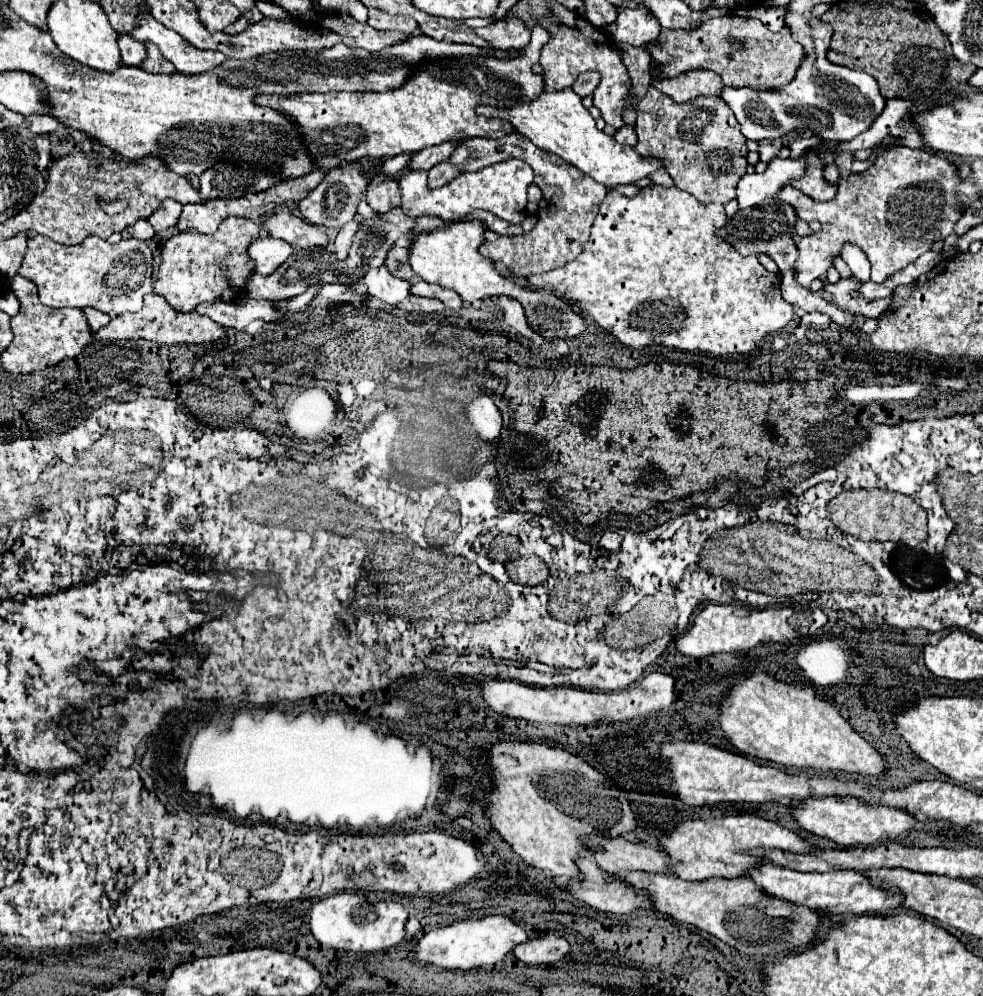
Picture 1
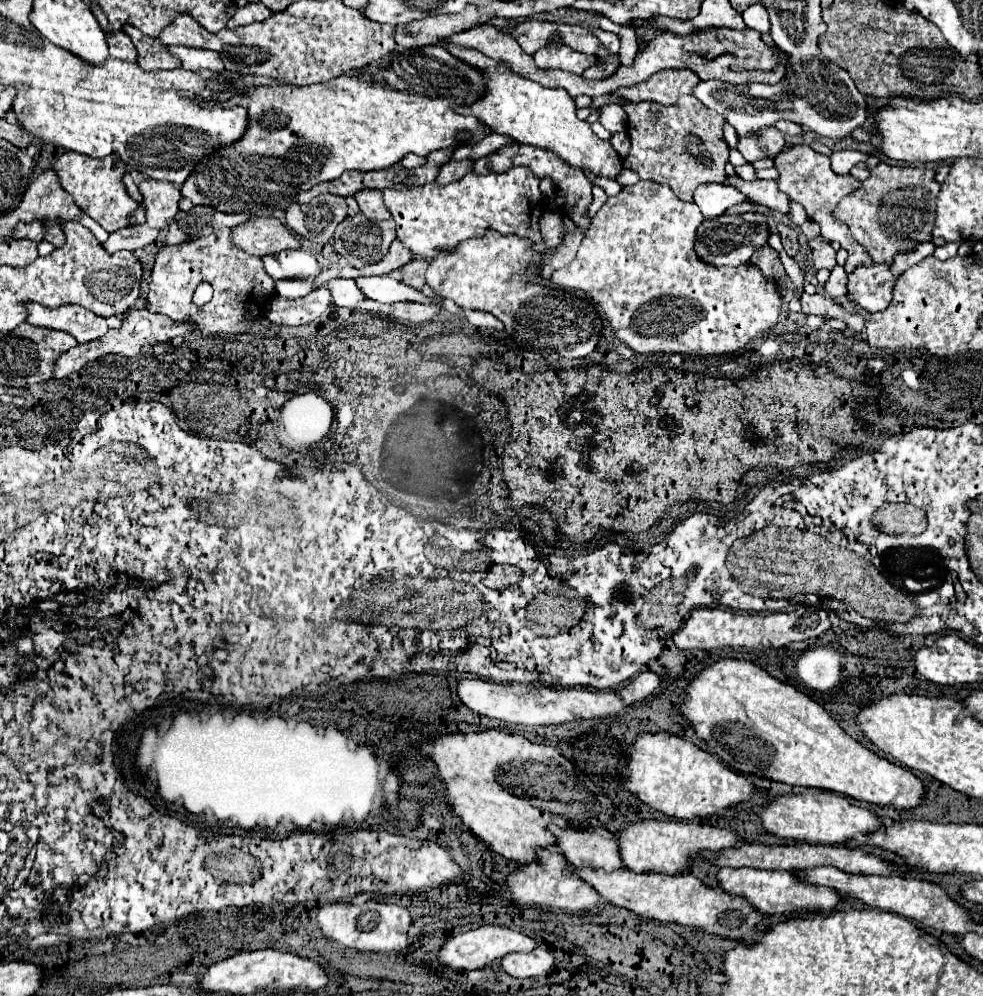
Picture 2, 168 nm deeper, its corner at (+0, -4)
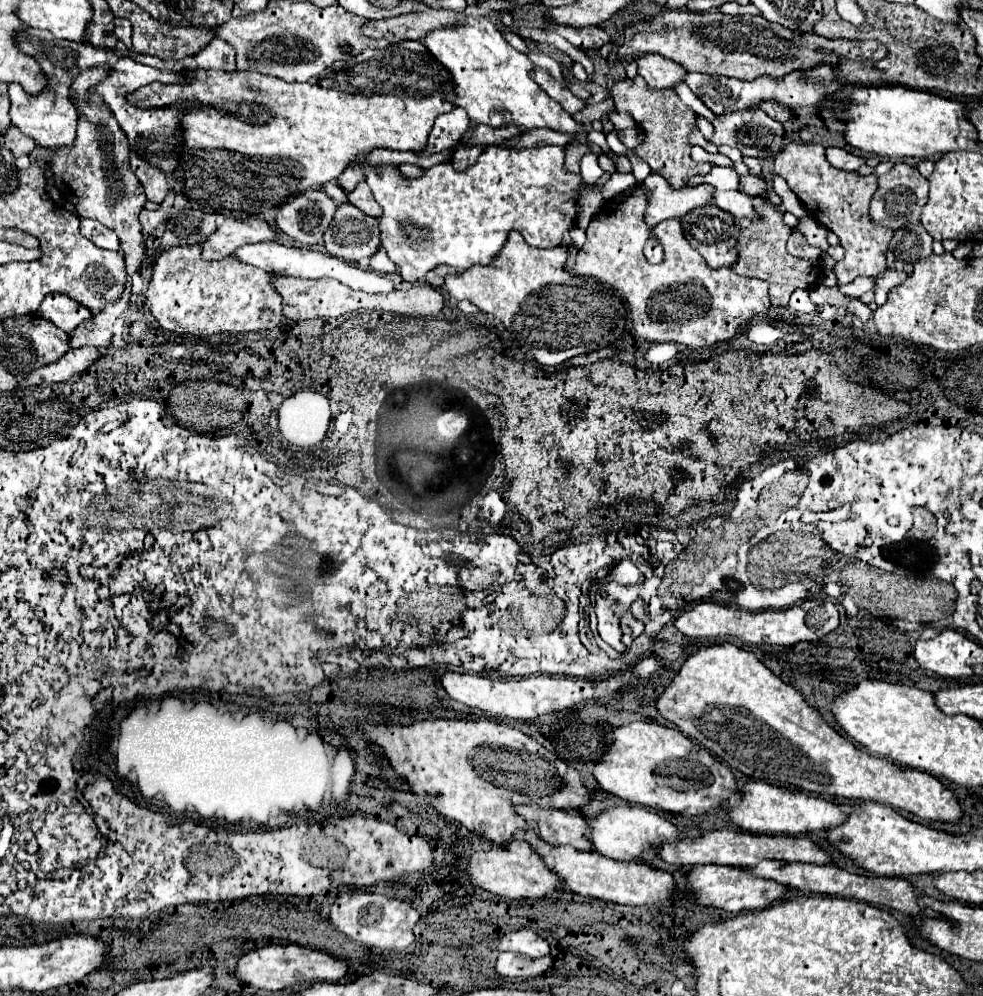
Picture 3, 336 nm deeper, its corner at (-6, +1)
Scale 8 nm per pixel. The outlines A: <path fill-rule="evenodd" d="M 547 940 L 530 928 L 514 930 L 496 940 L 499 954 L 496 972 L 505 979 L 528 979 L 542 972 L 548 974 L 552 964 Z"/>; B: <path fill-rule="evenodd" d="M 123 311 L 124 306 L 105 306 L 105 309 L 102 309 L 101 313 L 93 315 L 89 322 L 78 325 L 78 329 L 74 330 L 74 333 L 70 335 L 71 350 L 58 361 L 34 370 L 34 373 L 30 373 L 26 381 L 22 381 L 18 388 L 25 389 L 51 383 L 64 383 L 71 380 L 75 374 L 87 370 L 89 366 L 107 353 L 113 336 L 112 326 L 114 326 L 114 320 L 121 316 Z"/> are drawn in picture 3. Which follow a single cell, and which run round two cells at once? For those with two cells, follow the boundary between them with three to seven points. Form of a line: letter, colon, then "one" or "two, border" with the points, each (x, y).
A: two, border (499, 951), (515, 951), (529, 957), (548, 955)
B: two, border (71, 349), (81, 345), (92, 345), (102, 355)

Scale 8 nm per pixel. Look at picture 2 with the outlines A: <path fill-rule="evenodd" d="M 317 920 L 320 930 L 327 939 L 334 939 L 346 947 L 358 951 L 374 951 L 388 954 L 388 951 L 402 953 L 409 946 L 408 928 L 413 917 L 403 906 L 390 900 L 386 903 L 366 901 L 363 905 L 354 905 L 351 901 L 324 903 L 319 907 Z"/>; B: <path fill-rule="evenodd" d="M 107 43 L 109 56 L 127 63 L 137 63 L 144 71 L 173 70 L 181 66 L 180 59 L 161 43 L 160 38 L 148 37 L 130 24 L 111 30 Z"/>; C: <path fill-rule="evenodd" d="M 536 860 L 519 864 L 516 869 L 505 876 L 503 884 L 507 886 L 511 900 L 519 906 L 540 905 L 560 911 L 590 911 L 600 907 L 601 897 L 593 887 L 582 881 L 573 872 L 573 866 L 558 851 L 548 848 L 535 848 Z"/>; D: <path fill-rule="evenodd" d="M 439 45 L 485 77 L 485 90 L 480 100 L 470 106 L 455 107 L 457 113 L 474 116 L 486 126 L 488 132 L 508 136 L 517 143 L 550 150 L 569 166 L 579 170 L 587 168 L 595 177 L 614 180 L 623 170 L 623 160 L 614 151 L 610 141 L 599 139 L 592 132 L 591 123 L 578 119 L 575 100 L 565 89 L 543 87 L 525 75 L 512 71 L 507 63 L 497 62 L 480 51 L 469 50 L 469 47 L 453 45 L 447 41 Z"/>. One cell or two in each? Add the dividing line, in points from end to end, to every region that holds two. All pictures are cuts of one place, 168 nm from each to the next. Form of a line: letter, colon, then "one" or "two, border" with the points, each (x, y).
A: one
B: two, border (120, 29), (129, 37), (135, 48), (137, 62)
C: one
D: one

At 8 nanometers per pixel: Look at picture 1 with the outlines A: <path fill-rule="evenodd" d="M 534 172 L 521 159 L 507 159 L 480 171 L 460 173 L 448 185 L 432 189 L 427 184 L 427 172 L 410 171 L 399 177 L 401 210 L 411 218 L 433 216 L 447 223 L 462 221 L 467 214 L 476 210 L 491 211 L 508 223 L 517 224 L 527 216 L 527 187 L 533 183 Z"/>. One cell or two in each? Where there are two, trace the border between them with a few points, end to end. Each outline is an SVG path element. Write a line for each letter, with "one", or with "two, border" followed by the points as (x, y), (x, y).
A: one

